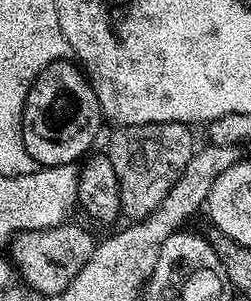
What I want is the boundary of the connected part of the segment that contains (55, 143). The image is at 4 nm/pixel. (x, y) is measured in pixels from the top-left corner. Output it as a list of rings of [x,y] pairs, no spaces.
[[[58,62],[43,69],[29,87],[21,119],[23,146],[27,146],[27,154],[31,154],[38,166],[58,168],[64,164],[77,164],[80,156],[84,157],[90,151],[88,148],[96,142],[97,135],[101,132],[101,124],[103,125],[103,117],[99,98],[89,83],[88,76],[76,63]]]

